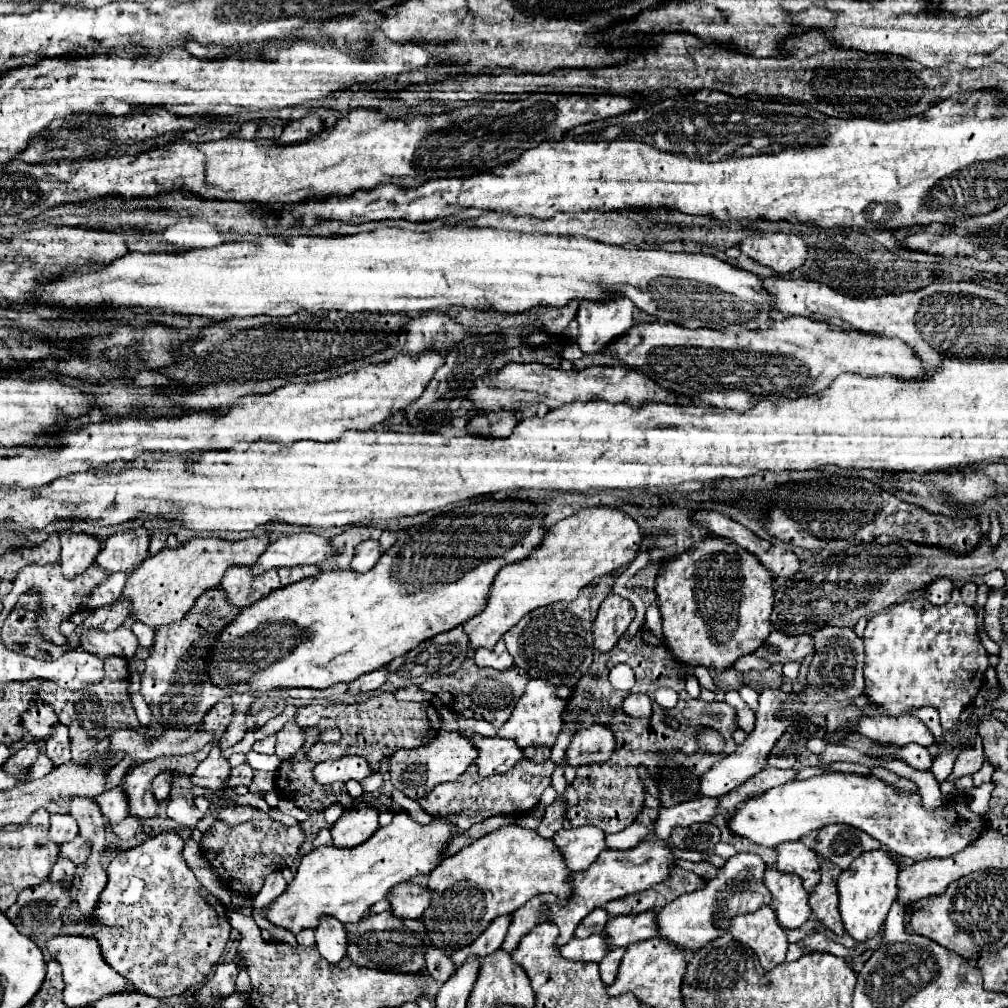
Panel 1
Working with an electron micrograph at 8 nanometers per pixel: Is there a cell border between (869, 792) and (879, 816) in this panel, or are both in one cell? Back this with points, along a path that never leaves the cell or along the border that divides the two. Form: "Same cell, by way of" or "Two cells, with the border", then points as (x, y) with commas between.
Same cell, by way of (875, 806), (880, 813)

